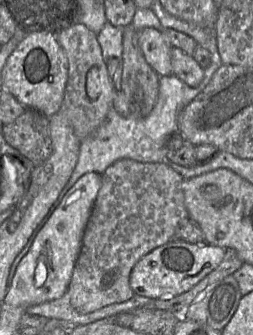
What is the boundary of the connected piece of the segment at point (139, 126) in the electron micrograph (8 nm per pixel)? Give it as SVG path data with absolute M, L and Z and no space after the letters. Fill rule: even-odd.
M175 74L159 77L157 101L151 112L144 118L125 117L111 108L103 124L80 143L75 168L48 214L56 209L67 191L77 180L88 172L102 174L110 165L120 159L132 159L143 163L161 162L166 156L166 141L178 132L178 115L206 86L191 87Z

